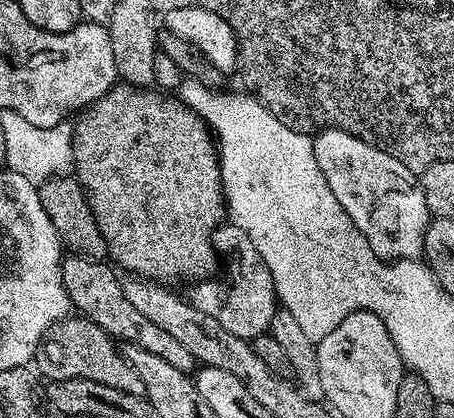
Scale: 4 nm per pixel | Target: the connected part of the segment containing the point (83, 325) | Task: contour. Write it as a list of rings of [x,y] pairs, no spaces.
[[[67,317],[51,325],[38,345],[36,370],[43,380],[64,381],[68,378],[87,378],[124,393],[145,396],[144,381],[136,377],[136,369],[126,360],[125,354],[118,351],[119,344],[100,325],[90,319]]]

